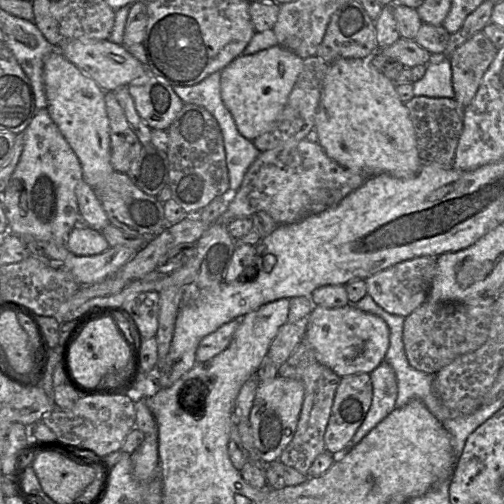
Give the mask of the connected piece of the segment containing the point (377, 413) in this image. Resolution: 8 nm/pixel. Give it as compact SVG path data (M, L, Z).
M383 361L370 373L370 376L373 397L369 411L347 446L333 454L334 462L341 461L348 451L396 408L398 384L394 369Z

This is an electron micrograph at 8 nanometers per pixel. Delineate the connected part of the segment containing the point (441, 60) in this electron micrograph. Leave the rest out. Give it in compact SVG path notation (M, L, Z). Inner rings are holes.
M431 54L425 75L412 85L415 96L454 98L450 58Z

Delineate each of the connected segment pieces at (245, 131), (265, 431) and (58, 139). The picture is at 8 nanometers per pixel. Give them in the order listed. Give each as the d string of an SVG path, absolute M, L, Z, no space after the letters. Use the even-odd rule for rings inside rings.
M275 45L252 55L241 54L221 70L221 98L243 137L254 140L274 126L302 69L301 57Z
M276 376L259 382L253 407L249 414L249 425L255 448L263 462L270 463L278 460L292 441L296 432L303 400L304 385L301 381Z
M47 109L37 110L23 132L25 143L20 161L1 196L8 232L66 245L71 230L82 221L75 194L76 186L83 180L80 160Z

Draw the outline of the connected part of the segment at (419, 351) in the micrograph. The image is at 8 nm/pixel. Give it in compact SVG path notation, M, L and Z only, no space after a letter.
M479 296L464 302L427 299L405 317L403 343L409 364L416 370L435 374L455 358L482 346L489 334L495 296Z

